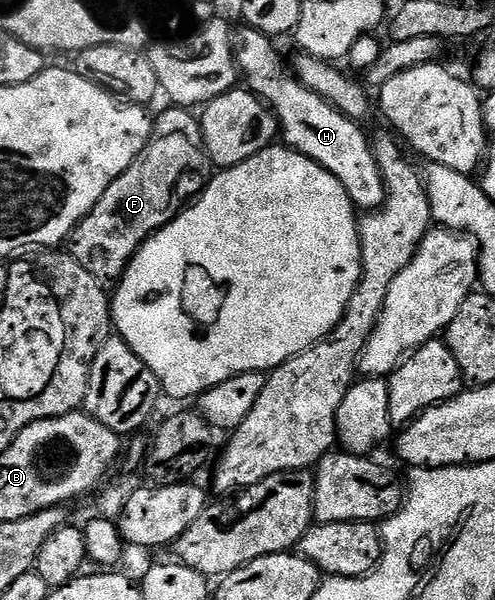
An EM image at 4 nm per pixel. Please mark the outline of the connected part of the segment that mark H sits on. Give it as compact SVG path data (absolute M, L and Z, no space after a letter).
M242 26L240 30L231 39L233 54L237 56L237 70L244 82L245 79L249 82L246 83L248 90L269 104L276 115L284 146L311 157L311 161L330 171L341 182L343 189L347 189L358 212L376 211L385 202L385 182L370 136L365 136L361 128L364 126L294 78L270 36L259 33L254 27Z

